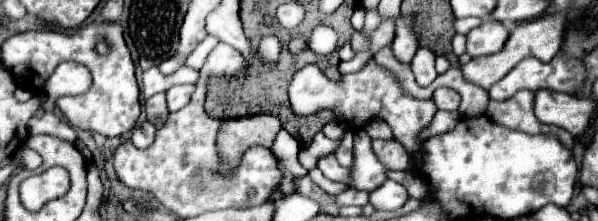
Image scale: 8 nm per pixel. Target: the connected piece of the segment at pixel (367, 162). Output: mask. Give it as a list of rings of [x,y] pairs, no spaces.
[[[364,130],[354,134],[354,164],[350,172],[350,188],[354,190],[374,190],[386,180],[386,168],[372,150],[372,140]]]

